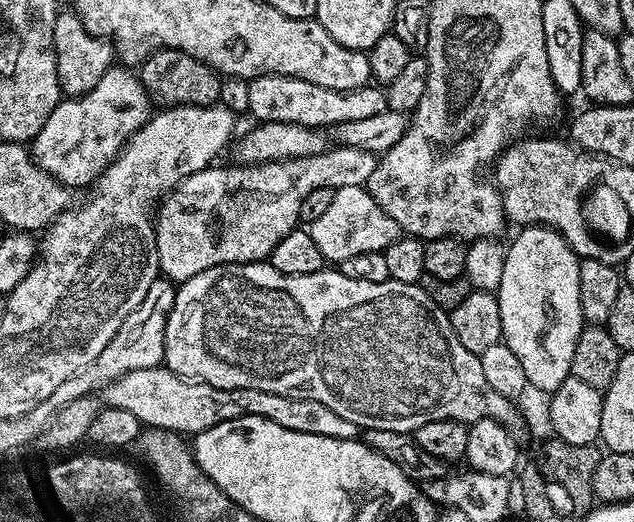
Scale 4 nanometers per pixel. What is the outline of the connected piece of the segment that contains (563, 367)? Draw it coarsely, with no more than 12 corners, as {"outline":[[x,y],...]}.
{"outline":[[556,229],[507,245],[502,344],[532,390],[571,376],[581,258]]}

